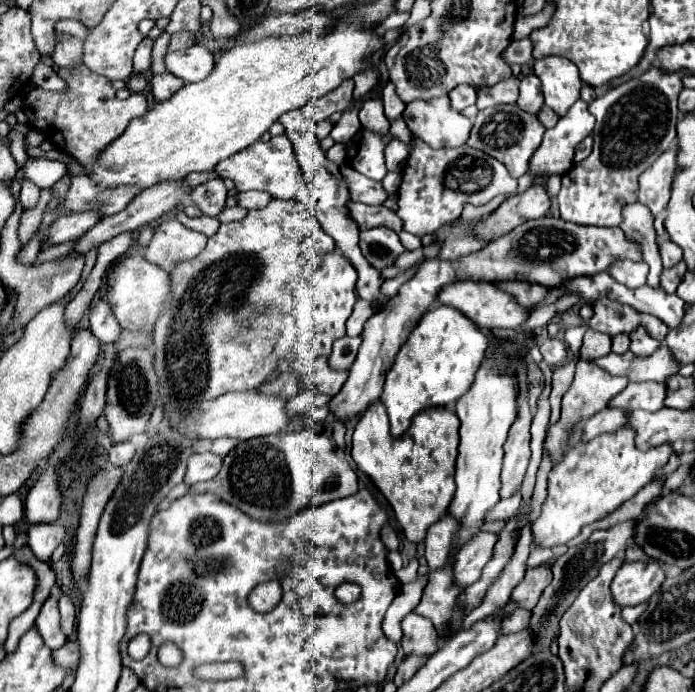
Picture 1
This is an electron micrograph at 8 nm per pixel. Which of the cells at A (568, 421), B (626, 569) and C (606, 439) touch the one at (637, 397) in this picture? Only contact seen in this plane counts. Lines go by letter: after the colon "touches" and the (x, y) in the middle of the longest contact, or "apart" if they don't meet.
A: touches (617, 394)
B: apart
C: apart

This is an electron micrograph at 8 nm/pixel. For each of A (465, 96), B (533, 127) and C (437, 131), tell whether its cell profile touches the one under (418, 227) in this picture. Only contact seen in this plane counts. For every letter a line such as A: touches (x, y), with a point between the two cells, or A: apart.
A: apart
B: touches (494, 158)
C: touches (439, 148)

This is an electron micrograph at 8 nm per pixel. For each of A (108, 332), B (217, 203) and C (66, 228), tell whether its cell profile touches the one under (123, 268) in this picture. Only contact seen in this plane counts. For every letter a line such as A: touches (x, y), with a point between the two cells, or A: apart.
A: touches (110, 308)
B: apart
C: apart

